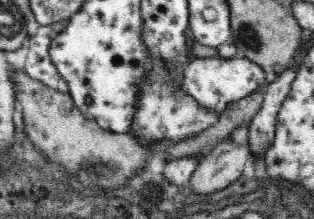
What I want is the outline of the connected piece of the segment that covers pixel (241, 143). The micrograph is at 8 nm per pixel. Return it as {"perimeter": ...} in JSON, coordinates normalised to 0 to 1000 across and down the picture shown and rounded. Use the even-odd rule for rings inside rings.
{"perimeter":[[[768,571],[736,635],[697,653],[666,717],[653,717],[602,817],[602,872],[659,900],[723,872],[774,799],[793,689],[793,580]]]}

